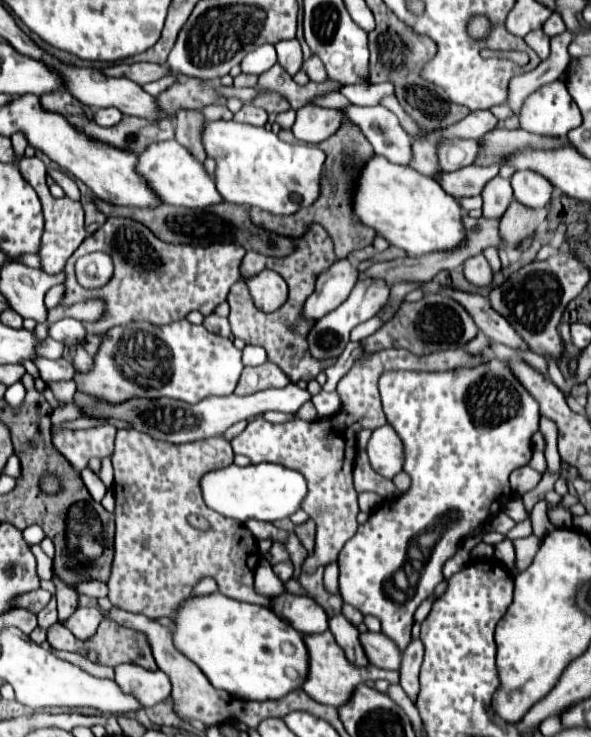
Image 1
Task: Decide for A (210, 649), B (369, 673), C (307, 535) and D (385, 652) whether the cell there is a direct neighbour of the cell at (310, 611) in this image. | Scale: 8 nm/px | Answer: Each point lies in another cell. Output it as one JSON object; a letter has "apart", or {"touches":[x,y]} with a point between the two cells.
{"A":{"touches":[286,621]},"B":{"touches":[315,634]},"C":"apart","D":"apart"}

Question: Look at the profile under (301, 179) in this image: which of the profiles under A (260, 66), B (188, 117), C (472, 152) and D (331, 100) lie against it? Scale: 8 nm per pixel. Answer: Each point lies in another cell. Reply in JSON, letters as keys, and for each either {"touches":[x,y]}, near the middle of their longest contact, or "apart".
{"A":"apart","B":{"touches":[202,140]},"C":"apart","D":"apart"}

